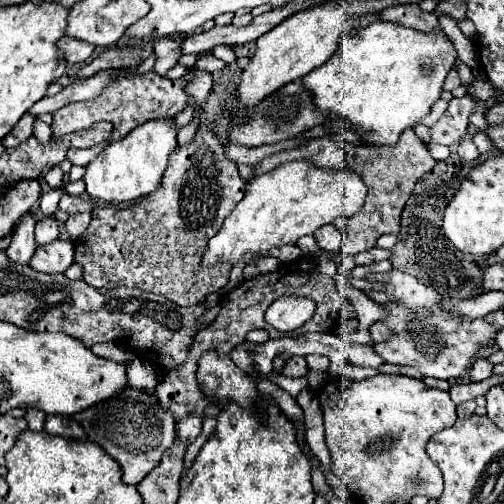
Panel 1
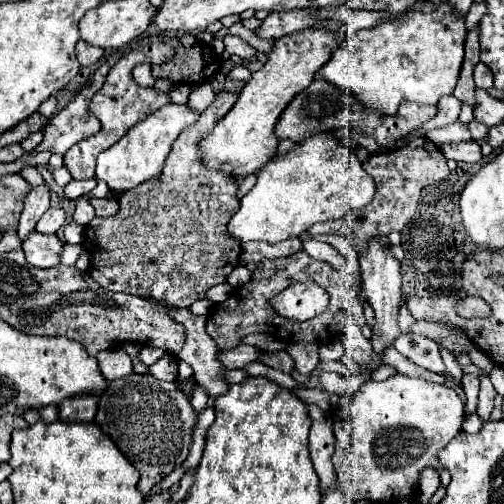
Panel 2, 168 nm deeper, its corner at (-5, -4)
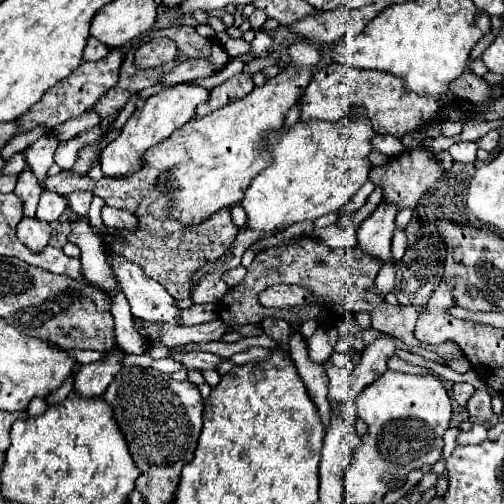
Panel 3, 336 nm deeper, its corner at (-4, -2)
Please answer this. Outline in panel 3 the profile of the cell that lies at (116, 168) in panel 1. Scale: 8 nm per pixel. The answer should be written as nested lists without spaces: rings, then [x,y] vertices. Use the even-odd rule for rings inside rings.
[[[173,85],[163,89],[157,95],[151,95],[143,109],[135,111],[129,121],[125,123],[121,135],[111,141],[103,151],[101,151],[101,169],[107,177],[115,177],[115,179],[125,179],[127,175],[131,175],[133,171],[139,171],[143,167],[143,153],[157,145],[163,143],[165,139],[171,137],[173,131],[177,131],[179,127],[183,127],[195,113],[199,103],[205,103],[205,99],[209,97],[209,91],[197,85]]]

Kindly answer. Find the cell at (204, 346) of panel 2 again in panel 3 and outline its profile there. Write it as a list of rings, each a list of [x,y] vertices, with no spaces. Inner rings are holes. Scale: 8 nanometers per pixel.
[[[107,251],[107,261],[113,267],[117,281],[131,305],[131,313],[149,321],[167,321],[171,325],[181,325],[179,307],[175,299],[153,279],[149,279],[141,267],[129,263],[127,259],[113,257]]]

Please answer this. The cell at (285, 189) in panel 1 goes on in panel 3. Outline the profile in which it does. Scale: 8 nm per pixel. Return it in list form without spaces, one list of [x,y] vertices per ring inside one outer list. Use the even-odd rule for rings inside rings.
[[[349,113],[337,123],[295,123],[289,131],[281,129],[269,135],[273,163],[245,191],[241,201],[247,213],[245,227],[261,233],[283,231],[293,223],[315,221],[317,217],[339,211],[367,181],[371,169],[367,157],[373,135],[369,119],[355,113]]]

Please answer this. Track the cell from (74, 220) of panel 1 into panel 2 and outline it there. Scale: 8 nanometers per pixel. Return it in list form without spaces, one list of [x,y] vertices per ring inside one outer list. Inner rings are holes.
[[[78,197],[76,199],[76,211],[74,211],[74,221],[78,225],[88,225],[94,219],[94,207],[90,205],[88,197]]]

